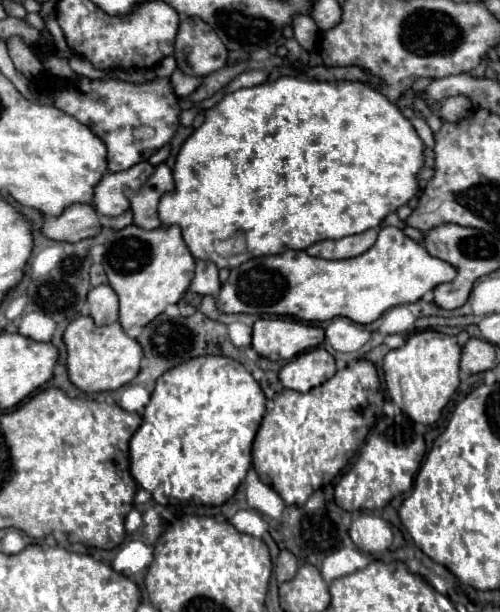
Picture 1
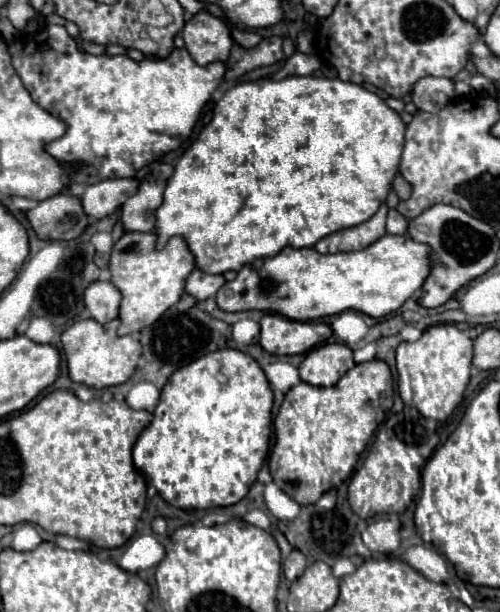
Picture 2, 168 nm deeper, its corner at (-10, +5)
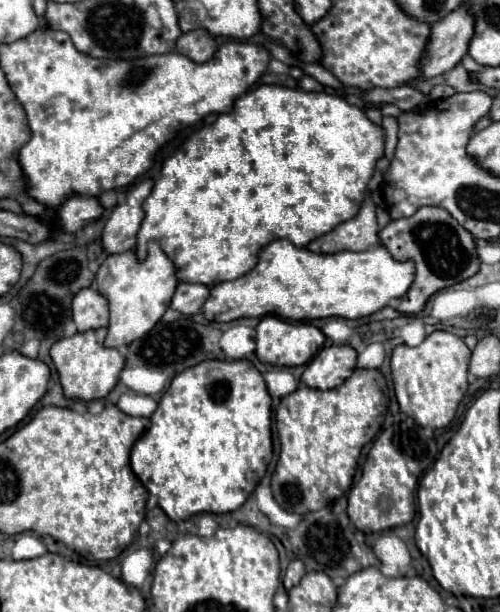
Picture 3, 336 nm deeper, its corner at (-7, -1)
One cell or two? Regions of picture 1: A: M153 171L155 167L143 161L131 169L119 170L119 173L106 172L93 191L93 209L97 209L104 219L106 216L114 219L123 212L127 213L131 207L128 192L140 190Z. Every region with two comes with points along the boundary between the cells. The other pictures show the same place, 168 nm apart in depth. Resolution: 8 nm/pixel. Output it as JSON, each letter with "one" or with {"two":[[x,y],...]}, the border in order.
{"A":"one"}

